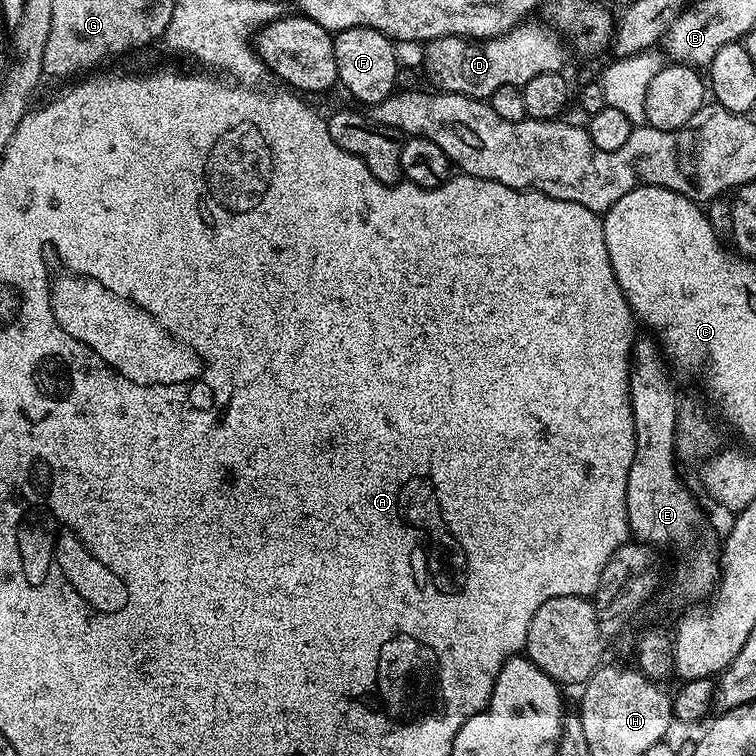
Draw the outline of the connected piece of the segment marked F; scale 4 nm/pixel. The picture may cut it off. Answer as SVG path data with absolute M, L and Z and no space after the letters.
M351 28L335 33L332 37L336 59L336 79L339 87L345 88L356 100L365 106L382 102L397 91L396 48L388 37L373 28Z

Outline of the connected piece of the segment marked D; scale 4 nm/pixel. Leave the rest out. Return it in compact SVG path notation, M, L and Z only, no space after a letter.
M532 18L516 28L511 28L507 36L495 36L489 40L447 36L427 41L422 51L424 72L436 83L435 87L439 91L487 101L502 86L519 88L530 82L530 78L538 78L538 74L564 72L569 49L564 37L551 24L539 24L536 18Z

